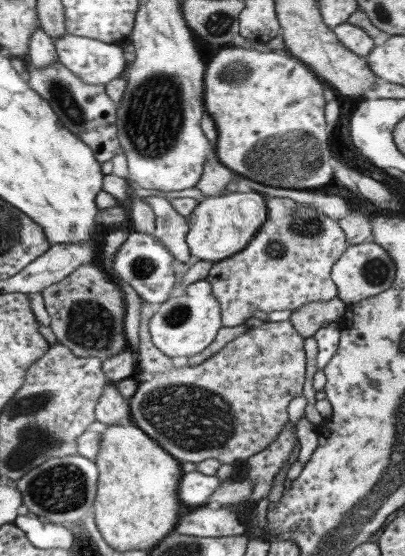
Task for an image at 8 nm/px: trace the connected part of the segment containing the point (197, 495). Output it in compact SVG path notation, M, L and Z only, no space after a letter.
M197 470L185 473L180 484L181 501L187 509L204 507L223 483L217 475L203 475Z

